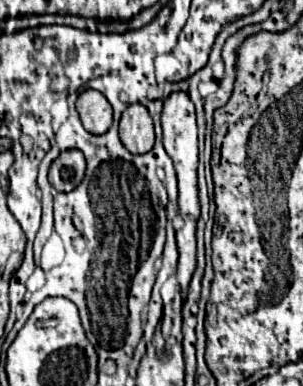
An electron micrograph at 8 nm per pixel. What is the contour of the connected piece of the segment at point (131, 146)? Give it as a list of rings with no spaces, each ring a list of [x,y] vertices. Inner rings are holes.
[[[131,103],[123,111],[119,121],[119,137],[131,153],[147,153],[153,149],[155,133],[147,107],[141,103]]]

